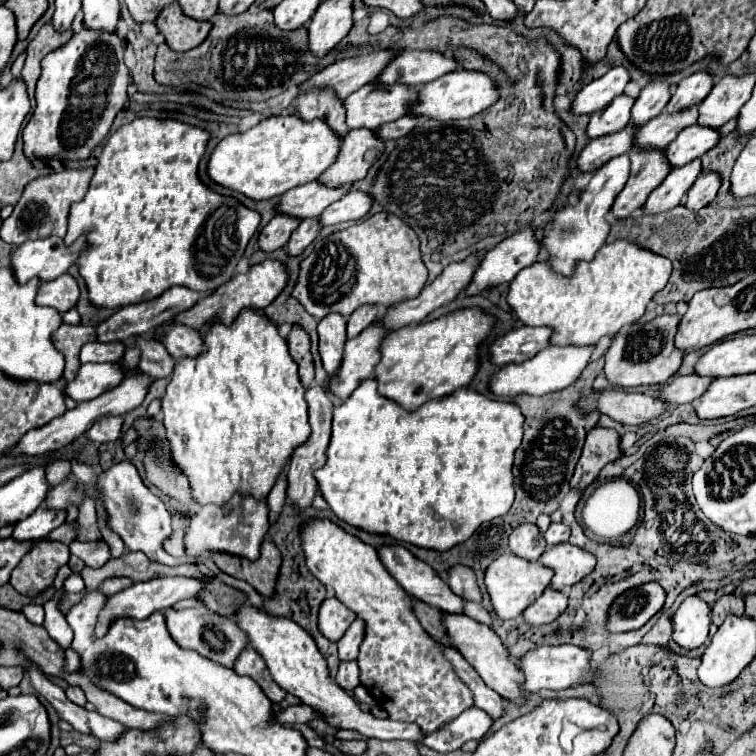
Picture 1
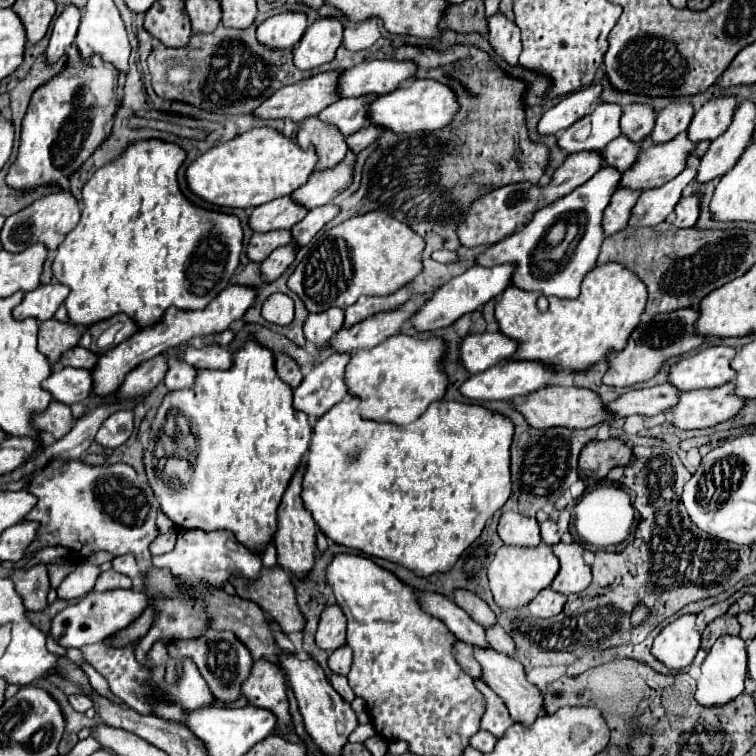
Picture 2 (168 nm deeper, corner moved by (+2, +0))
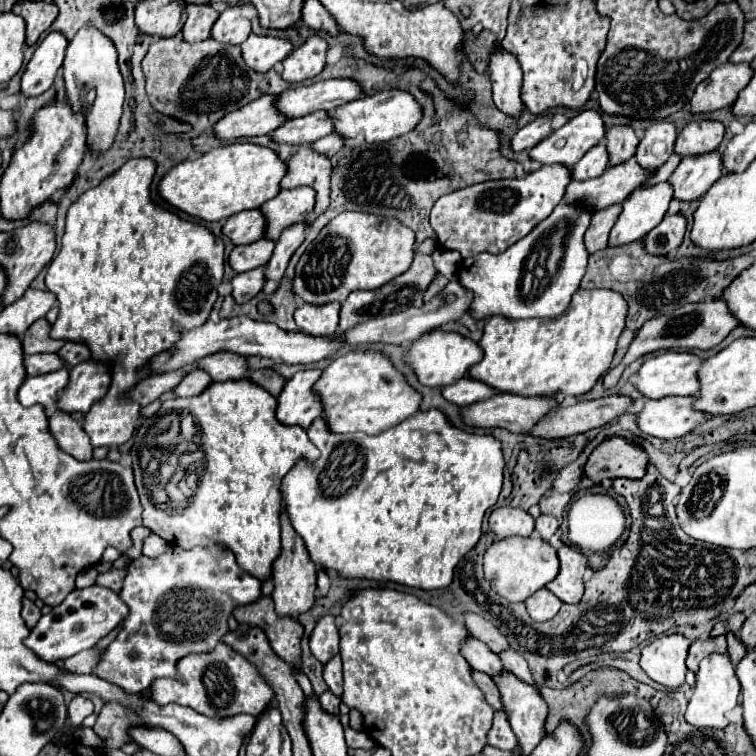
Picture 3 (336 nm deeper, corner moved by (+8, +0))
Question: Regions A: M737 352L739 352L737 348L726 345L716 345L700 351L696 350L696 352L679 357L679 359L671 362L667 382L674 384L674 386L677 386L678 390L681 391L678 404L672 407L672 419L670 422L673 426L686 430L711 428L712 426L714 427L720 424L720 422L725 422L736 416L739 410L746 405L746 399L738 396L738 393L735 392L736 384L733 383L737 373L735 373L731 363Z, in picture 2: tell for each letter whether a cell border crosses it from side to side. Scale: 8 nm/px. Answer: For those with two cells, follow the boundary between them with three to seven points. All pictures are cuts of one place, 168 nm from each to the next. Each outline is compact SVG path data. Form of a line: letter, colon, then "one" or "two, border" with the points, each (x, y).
A: two, border (732, 381), (713, 387), (702, 387), (681, 392)

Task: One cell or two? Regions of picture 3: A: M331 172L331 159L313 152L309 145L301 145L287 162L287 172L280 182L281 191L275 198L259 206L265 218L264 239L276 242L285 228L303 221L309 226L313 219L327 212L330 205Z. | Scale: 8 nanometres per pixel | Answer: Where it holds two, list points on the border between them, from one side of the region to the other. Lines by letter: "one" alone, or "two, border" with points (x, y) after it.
A: two, border (281, 190), (299, 186), (309, 186), (312, 189), (315, 199), (311, 211), (304, 220)

